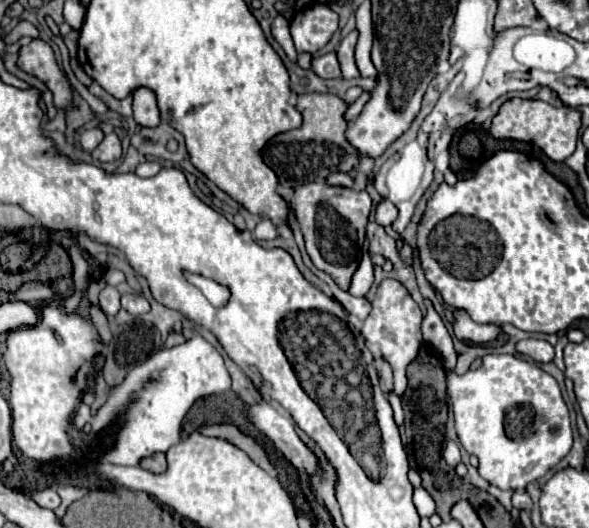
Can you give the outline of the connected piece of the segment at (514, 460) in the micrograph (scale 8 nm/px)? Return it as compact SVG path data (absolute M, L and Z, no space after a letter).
M485 355L479 369L469 369L465 375L457 375L447 369L447 393L453 403L455 429L461 445L467 453L477 455L479 475L499 489L525 489L531 481L543 477L553 469L571 449L573 435L569 425L569 411L563 403L557 381L515 355Z

